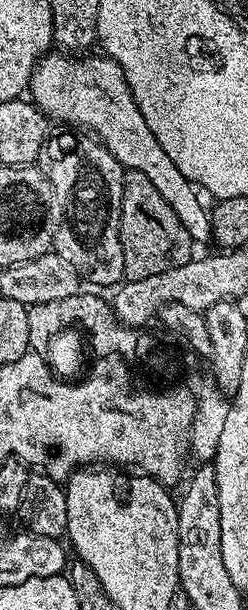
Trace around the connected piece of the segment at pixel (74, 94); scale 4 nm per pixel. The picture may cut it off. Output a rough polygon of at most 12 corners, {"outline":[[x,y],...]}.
{"outline":[[60,50],[32,103],[154,182],[192,241],[212,218],[136,104],[119,62]]}

